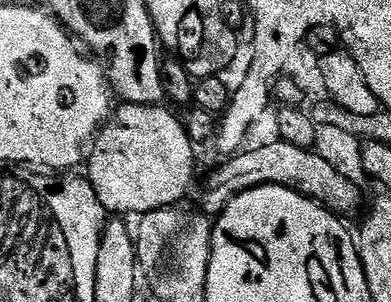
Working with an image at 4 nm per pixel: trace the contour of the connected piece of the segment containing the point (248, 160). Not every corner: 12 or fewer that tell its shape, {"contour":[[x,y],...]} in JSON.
{"contour":[[280,138],[226,157],[200,209],[218,217],[262,184],[294,188],[348,218],[364,189]]}

